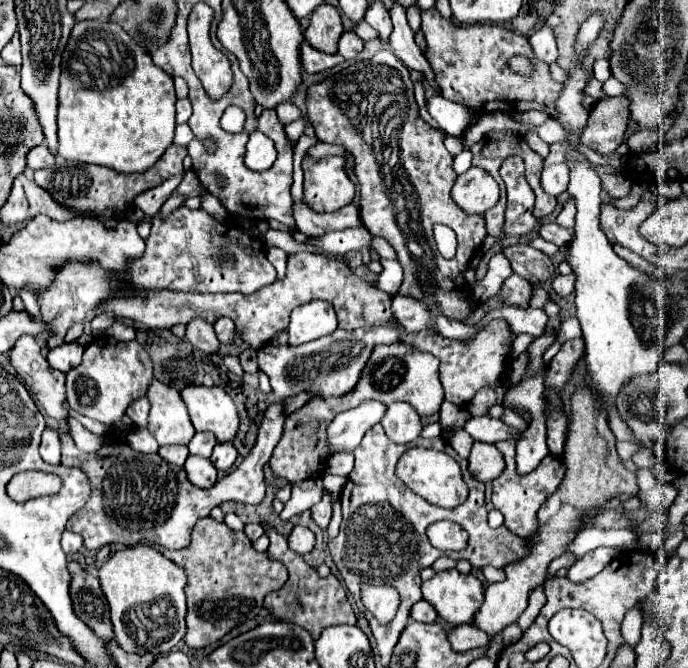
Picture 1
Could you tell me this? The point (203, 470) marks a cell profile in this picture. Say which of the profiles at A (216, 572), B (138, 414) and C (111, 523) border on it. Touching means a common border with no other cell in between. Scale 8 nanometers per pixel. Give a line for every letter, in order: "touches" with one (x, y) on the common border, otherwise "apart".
A: apart
B: apart
C: touches (195, 484)

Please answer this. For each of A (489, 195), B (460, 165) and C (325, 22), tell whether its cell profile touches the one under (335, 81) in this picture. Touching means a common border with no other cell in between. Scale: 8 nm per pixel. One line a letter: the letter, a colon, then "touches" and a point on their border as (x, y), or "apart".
A: touches (457, 204)
B: touches (453, 167)
C: apart

